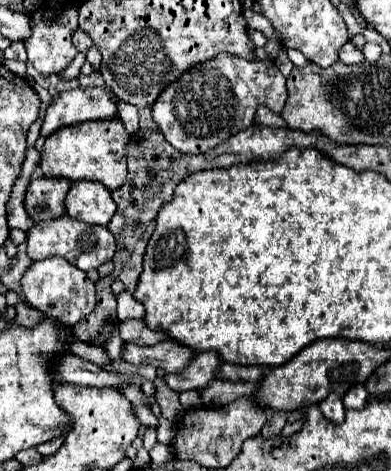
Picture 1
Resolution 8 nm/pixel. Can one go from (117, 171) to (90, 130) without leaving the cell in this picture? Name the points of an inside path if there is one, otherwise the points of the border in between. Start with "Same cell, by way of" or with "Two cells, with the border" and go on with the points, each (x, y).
Same cell, by way of (116, 172)

